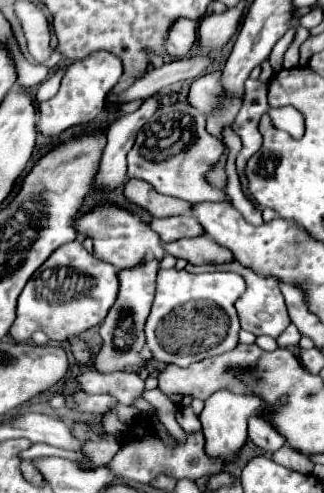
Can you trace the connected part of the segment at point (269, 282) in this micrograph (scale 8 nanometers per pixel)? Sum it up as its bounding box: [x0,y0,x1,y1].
[187,261,291,339]

